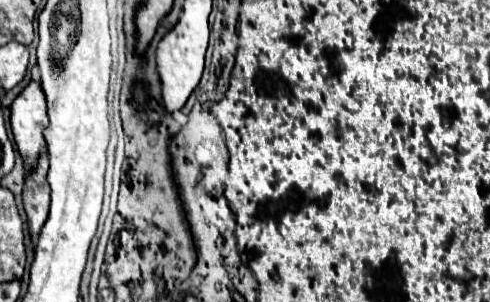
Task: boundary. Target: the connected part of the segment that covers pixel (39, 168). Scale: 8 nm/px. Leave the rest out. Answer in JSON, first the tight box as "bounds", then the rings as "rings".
{"bounds":[23,152,49,244],"rings":[[[41,152],[37,166],[27,170],[25,186],[23,186],[23,206],[27,212],[29,234],[31,234],[33,244],[37,244],[37,236],[49,214],[47,170],[49,170],[49,156],[47,156],[47,152]]]}

